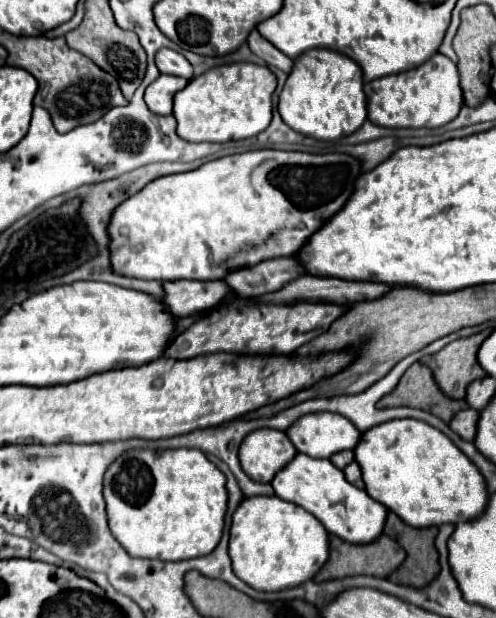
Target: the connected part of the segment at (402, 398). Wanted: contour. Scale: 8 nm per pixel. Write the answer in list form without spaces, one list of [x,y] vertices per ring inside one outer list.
[[[414,363],[406,369],[394,391],[390,391],[378,401],[378,409],[384,407],[414,407],[428,411],[444,423],[448,423],[454,413],[466,409],[466,403],[446,397],[436,387],[432,371],[422,363]]]

